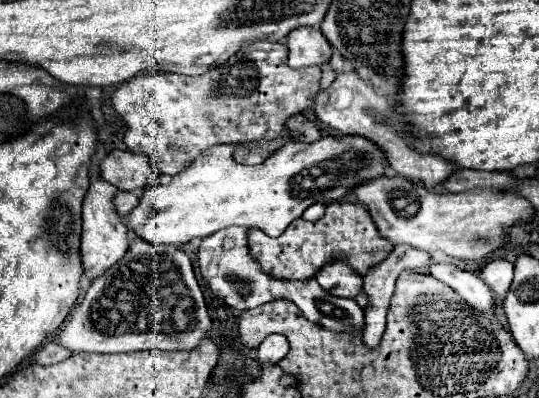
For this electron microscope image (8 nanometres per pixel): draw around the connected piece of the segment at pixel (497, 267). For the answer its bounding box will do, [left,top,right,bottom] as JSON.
[478,259,512,295]

